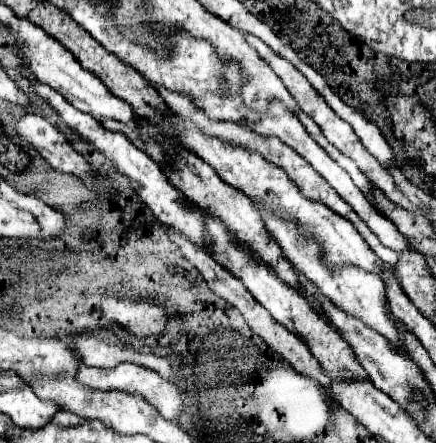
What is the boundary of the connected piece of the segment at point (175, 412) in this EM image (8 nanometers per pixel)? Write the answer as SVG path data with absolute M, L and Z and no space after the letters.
M120 363L116 365L114 369L98 369L98 367L86 367L86 365L80 365L78 369L78 379L84 383L84 387L88 389L100 389L100 391L126 391L126 393L140 393L146 397L146 401L150 401L164 419L168 421L178 421L182 417L182 411L184 411L184 395L182 391L162 379L156 371L152 369L146 369L146 367L140 367L140 365L134 365L134 363Z

